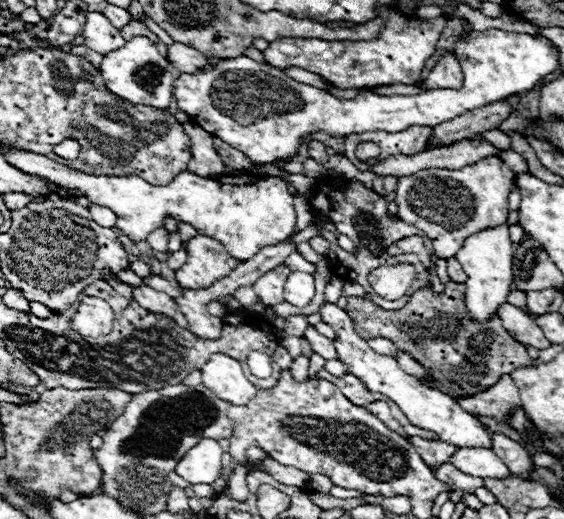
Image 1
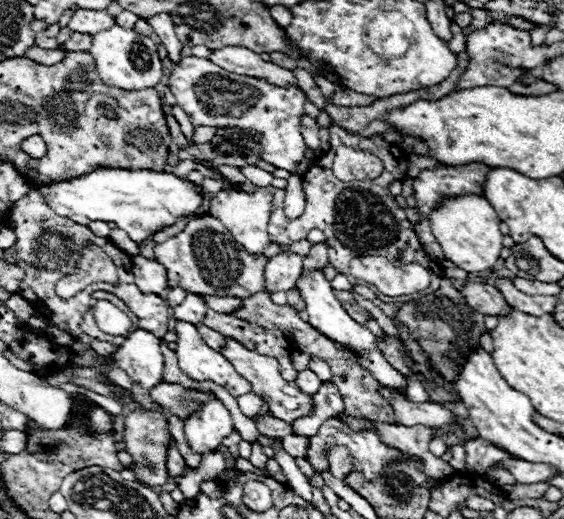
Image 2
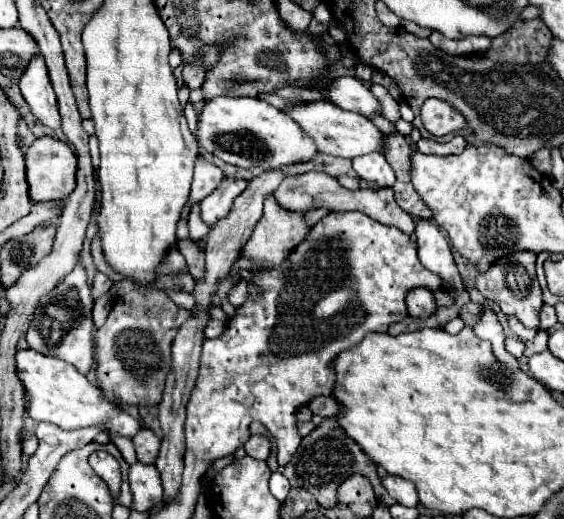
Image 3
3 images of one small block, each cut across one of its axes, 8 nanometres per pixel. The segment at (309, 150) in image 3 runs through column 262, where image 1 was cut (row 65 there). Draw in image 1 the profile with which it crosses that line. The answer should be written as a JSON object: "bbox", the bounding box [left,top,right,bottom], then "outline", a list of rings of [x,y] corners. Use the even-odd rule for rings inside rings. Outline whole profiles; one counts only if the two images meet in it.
{"bbox":[100,36,174,110],"outline":[[[136,36],[136,38],[128,40],[126,46],[118,48],[114,52],[108,52],[102,60],[100,72],[102,72],[106,88],[132,104],[144,104],[144,106],[164,110],[164,108],[168,108],[170,100],[174,98],[174,94],[172,94],[174,76],[168,70],[168,60],[164,56],[160,56],[156,46],[144,36]]]}

